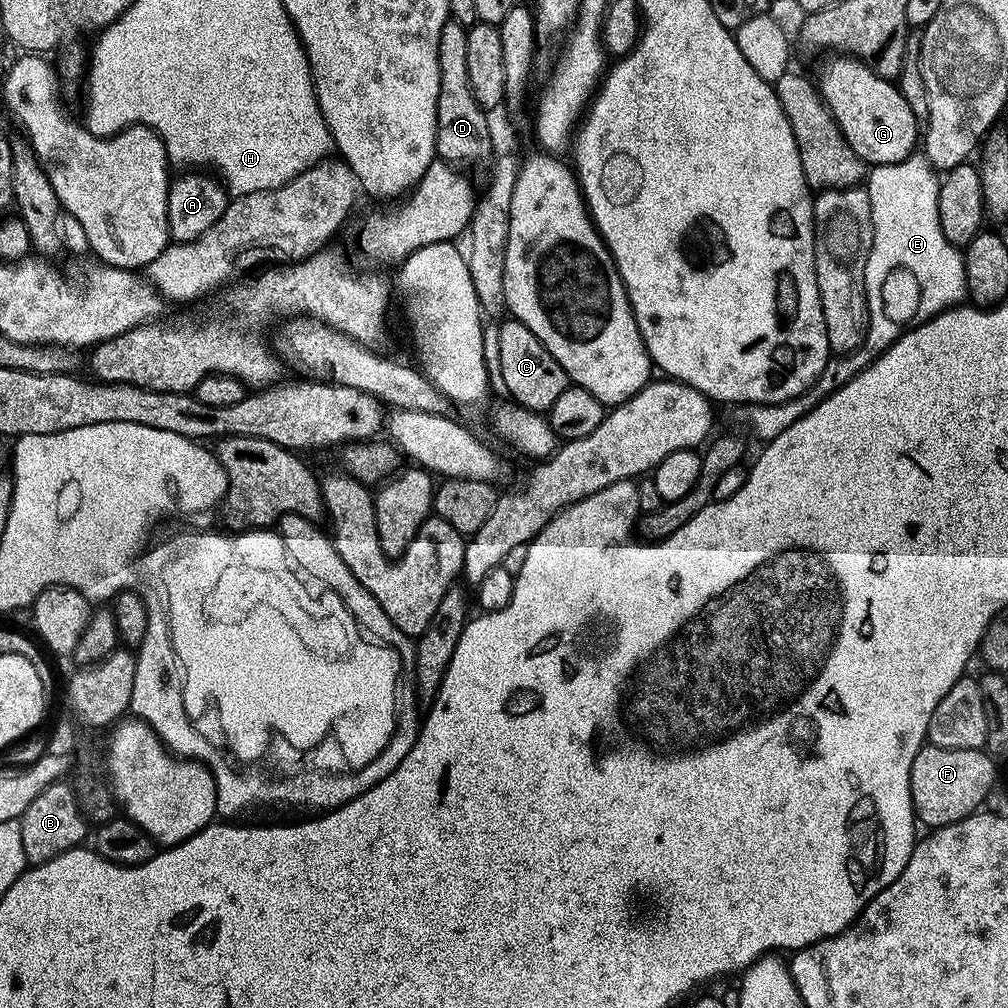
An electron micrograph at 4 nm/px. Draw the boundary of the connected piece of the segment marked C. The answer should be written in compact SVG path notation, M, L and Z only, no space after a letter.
M507 318L500 324L496 332L496 368L500 371L500 380L508 391L507 399L513 404L520 404L532 412L547 413L554 404L558 394L570 387L566 370L562 370L560 363L538 342L534 330L515 318Z

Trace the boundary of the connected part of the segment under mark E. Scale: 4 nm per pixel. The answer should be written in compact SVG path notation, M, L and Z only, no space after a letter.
M920 154L908 156L898 163L873 165L867 173L872 242L864 275L868 329L863 351L885 352L909 328L925 324L939 312L965 299L963 251L947 240L940 225L940 182L937 169Z

